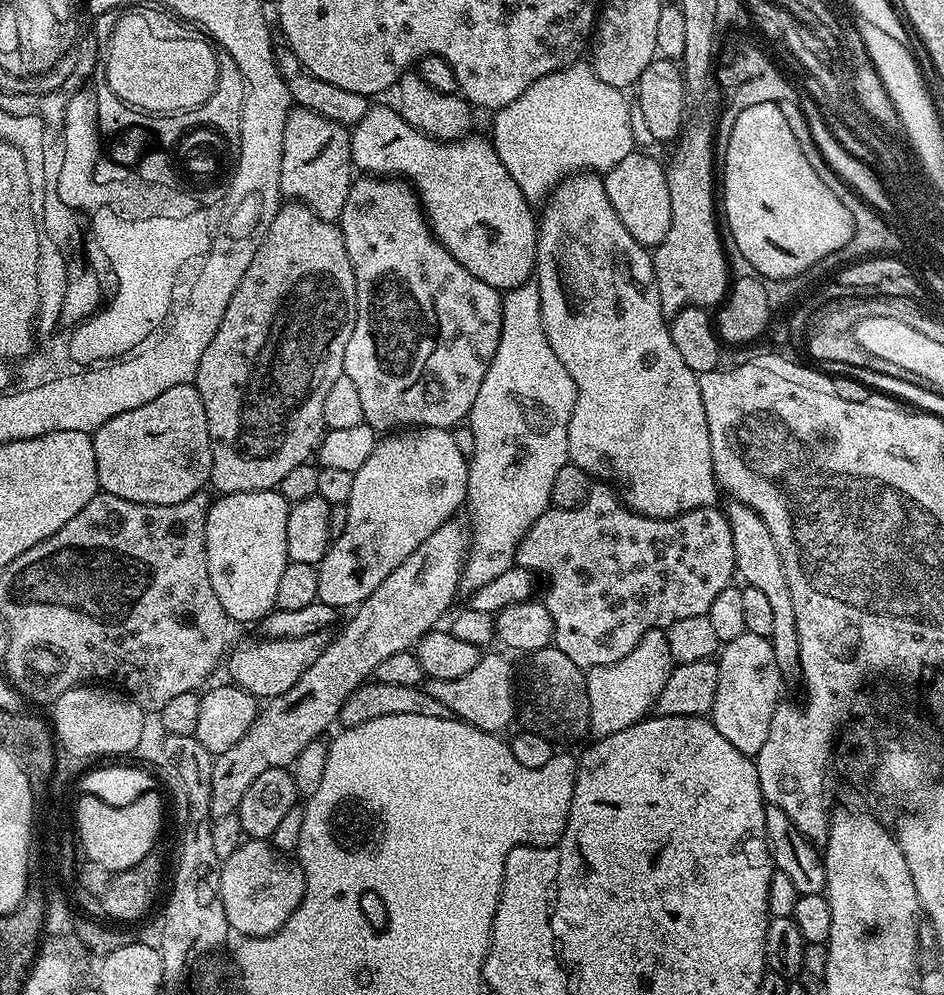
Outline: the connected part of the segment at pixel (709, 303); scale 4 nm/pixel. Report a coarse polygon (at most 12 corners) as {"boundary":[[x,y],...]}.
{"boundary":[[714,128],[667,161],[670,230],[651,253],[664,313],[715,309],[730,267]]}

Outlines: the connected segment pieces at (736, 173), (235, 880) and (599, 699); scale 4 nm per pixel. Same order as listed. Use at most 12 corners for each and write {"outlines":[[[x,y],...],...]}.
{"outlines":[[[748,106],[728,147],[730,230],[803,277],[848,222],[787,115]],[[268,840],[221,861],[229,929],[266,937],[305,894],[298,860]],[[667,631],[587,669],[591,735],[655,709],[673,667]]]}

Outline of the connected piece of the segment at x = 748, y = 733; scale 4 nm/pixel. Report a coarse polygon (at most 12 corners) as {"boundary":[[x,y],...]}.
{"boundary":[[767,636],[718,652],[718,734],[756,757],[782,702]]}

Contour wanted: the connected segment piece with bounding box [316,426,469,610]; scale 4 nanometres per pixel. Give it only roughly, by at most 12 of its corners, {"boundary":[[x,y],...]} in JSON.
{"boundary":[[449,429],[385,436],[355,472],[319,603],[374,594],[468,498]]}

